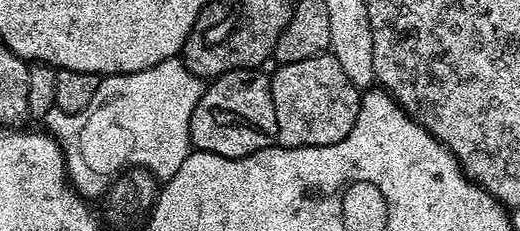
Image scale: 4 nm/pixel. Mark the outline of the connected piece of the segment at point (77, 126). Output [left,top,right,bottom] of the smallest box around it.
[45,59,203,199]

